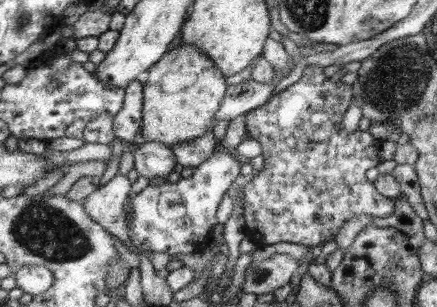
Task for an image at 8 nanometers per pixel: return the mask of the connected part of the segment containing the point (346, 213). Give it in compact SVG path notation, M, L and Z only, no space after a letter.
M310 65L298 82L276 94L262 107L246 113L246 138L260 142L265 162L258 175L243 186L245 236L255 245L262 247L292 242L311 249L330 242L346 222L359 214L388 217L393 211L393 199L383 195L366 178L366 172L380 162L378 140L369 132L348 131L344 136L340 128L352 101L353 86L341 81L330 82L324 69Z

